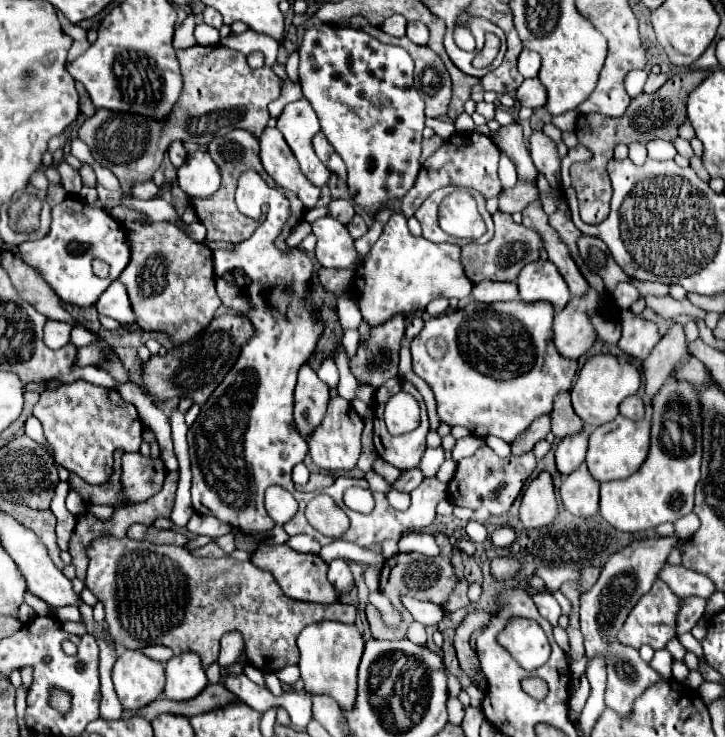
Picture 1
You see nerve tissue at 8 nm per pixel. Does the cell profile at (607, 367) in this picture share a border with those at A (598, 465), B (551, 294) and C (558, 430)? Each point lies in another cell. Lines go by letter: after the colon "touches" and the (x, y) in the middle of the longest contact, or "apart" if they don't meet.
A: touches (604, 423)
B: apart
C: touches (574, 411)

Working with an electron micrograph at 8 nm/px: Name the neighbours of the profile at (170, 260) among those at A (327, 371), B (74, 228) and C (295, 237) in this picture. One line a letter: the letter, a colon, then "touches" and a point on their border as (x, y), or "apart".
A: apart
B: touches (129, 250)
C: apart

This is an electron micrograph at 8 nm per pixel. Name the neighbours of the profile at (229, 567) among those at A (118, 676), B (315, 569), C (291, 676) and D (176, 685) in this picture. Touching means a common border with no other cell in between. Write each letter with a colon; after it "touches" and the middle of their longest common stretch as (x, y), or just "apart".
A: touches (132, 649)
B: touches (283, 591)
C: touches (285, 666)
D: touches (193, 653)

